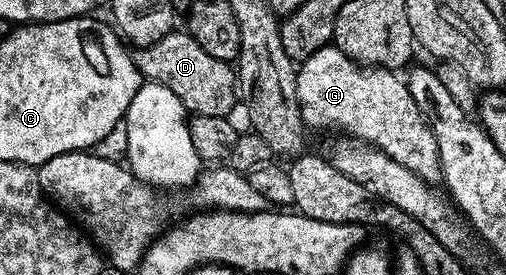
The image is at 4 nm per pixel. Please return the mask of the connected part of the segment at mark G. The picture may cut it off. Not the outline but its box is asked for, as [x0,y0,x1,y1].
[296,46,442,182]

